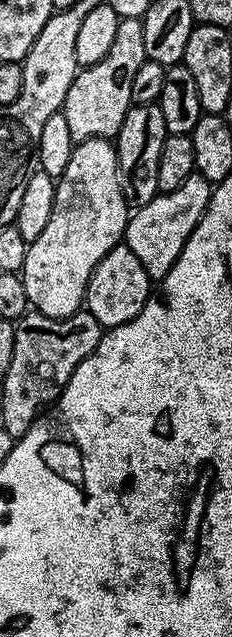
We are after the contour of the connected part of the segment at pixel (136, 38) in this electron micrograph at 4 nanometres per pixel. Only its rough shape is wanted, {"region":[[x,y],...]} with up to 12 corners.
{"region":[[120,19],[101,62],[75,73],[61,111],[76,142],[118,137],[148,59]]}

